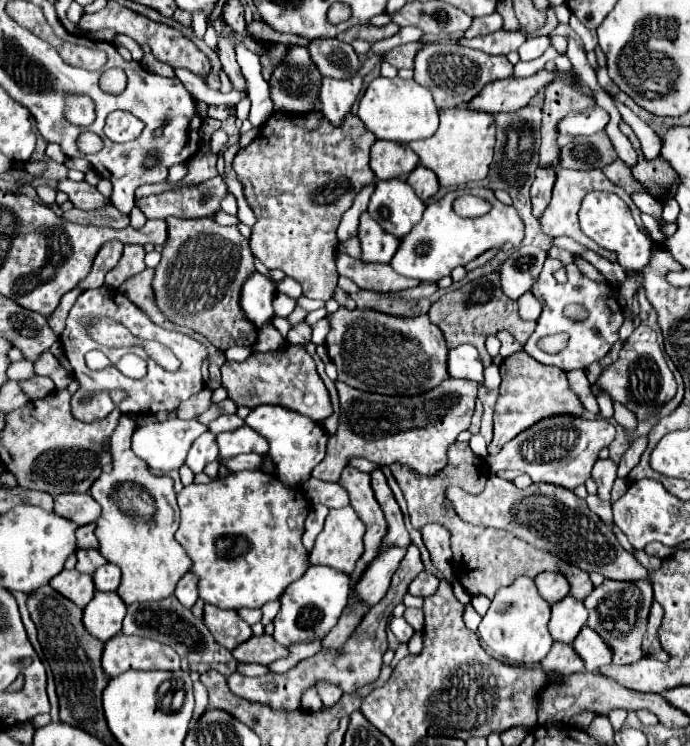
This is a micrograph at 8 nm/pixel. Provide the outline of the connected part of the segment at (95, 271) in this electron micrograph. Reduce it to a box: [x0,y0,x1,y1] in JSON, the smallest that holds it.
[79,241,123,289]

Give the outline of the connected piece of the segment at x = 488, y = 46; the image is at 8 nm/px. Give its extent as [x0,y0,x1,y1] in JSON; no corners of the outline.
[461,29,527,55]

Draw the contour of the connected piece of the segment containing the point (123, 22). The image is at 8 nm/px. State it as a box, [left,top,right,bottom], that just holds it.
[79,1,211,81]

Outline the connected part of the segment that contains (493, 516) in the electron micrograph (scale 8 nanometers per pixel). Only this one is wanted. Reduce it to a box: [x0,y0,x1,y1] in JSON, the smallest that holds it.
[447,475,651,583]

